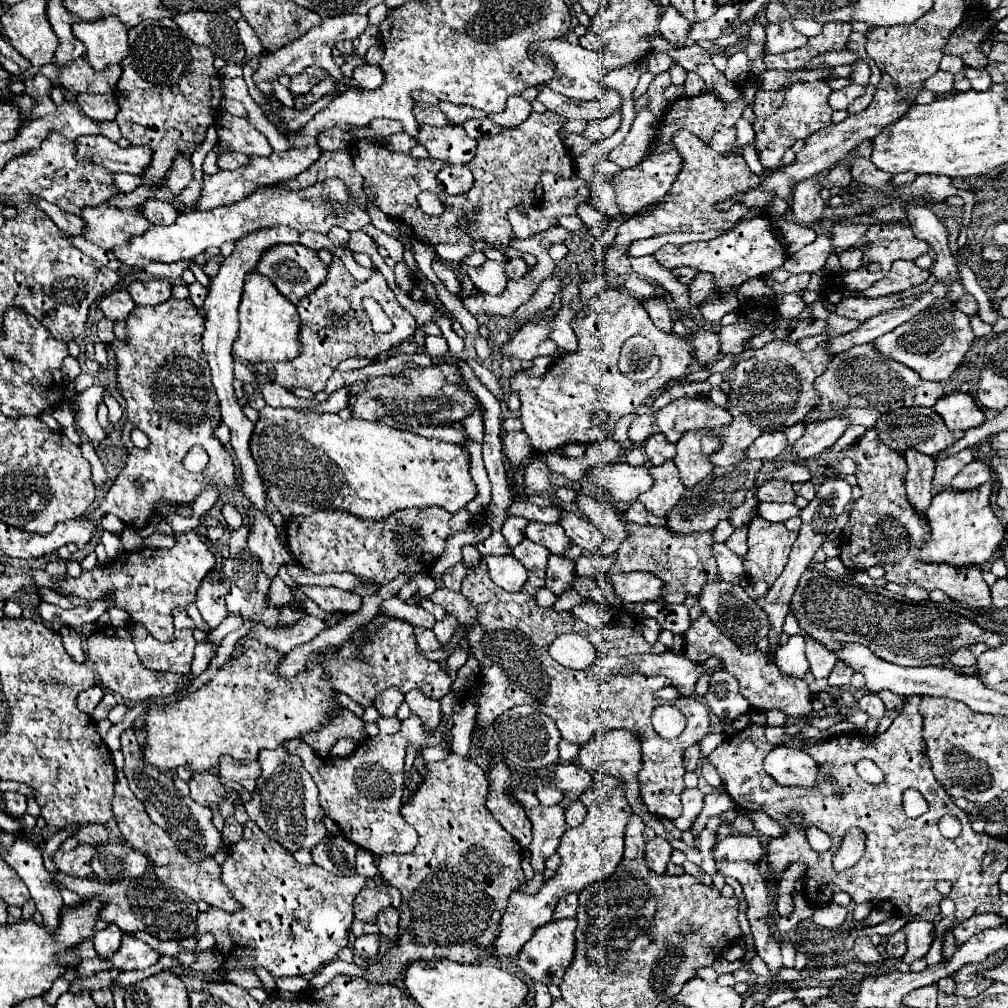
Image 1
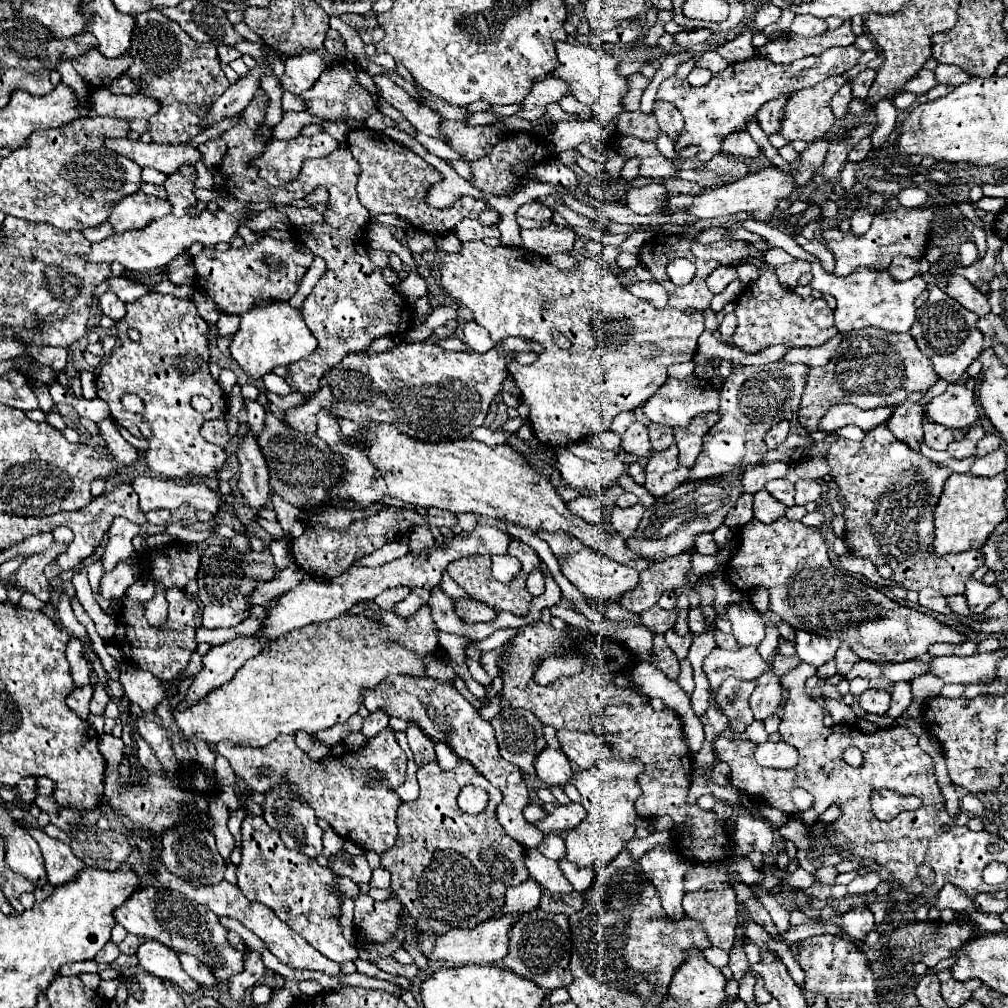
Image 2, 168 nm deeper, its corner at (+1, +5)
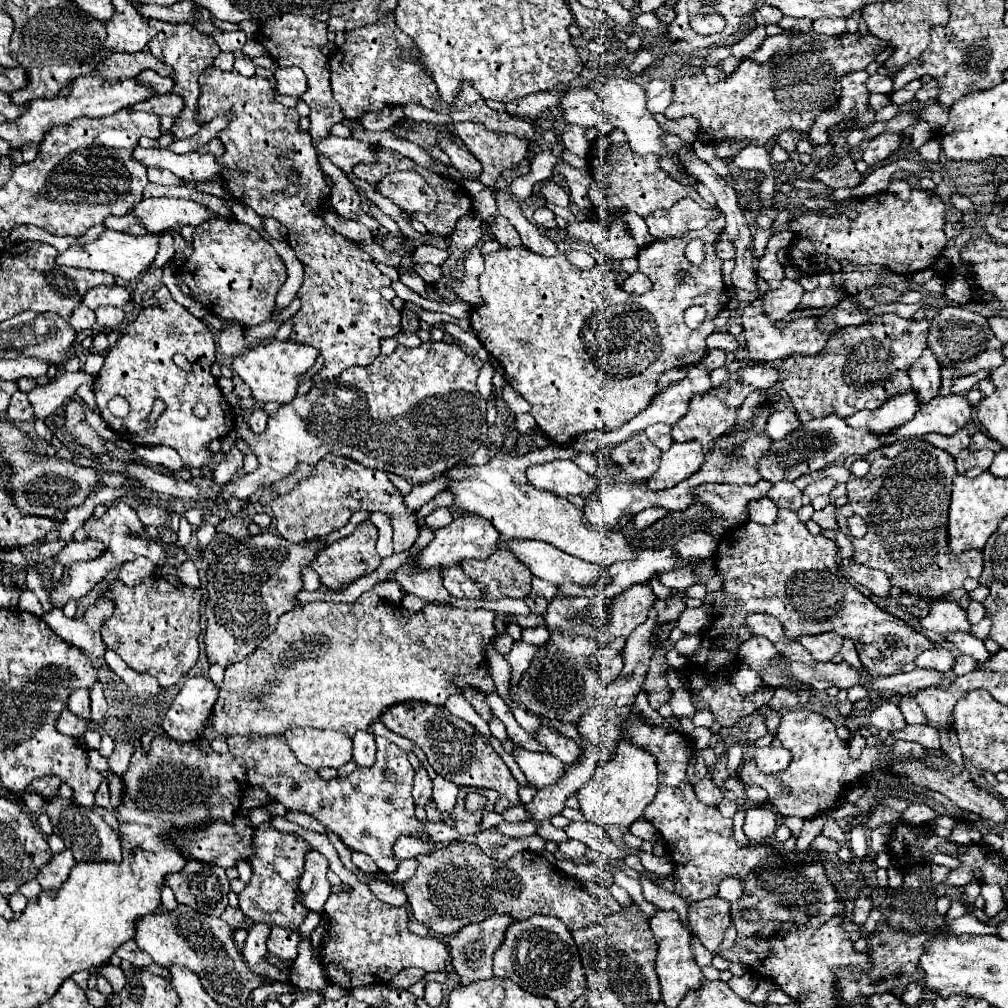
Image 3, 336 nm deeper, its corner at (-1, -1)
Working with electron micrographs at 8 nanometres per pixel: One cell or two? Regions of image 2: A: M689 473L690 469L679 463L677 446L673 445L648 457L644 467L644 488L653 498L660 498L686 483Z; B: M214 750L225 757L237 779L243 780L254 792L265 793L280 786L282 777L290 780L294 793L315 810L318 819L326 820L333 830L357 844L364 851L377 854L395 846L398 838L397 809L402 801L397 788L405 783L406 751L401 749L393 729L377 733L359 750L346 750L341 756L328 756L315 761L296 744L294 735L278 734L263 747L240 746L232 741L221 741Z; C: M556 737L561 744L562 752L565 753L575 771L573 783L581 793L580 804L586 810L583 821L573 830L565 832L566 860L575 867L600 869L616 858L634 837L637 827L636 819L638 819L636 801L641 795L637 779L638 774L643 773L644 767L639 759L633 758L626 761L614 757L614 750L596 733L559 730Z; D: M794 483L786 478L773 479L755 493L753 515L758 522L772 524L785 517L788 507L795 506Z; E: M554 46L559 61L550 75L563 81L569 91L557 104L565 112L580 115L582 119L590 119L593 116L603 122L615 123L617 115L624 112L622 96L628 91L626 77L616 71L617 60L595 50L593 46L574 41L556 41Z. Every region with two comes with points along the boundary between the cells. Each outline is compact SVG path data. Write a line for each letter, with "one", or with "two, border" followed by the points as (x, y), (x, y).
A: one
B: one
C: two, border (613, 757), (599, 760), (589, 769), (577, 770), (575, 772)
D: two, border (764, 490), (776, 499), (787, 507)
E: two, border (569, 93), (584, 104), (593, 115)

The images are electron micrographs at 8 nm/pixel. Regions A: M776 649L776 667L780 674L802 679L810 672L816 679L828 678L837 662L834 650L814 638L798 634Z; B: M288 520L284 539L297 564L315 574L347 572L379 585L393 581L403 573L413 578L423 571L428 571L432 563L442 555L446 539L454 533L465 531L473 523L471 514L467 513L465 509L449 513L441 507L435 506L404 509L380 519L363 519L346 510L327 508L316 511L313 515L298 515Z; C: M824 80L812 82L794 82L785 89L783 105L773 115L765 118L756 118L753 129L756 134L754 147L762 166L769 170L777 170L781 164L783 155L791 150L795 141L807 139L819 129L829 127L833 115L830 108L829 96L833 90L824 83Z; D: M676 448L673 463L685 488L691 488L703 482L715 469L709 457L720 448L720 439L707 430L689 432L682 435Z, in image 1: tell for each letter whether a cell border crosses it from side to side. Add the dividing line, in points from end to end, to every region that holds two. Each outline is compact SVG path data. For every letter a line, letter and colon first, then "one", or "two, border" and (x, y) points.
A: two, border (805, 635), (804, 654), (808, 662), (809, 671)
B: one
C: one
D: one

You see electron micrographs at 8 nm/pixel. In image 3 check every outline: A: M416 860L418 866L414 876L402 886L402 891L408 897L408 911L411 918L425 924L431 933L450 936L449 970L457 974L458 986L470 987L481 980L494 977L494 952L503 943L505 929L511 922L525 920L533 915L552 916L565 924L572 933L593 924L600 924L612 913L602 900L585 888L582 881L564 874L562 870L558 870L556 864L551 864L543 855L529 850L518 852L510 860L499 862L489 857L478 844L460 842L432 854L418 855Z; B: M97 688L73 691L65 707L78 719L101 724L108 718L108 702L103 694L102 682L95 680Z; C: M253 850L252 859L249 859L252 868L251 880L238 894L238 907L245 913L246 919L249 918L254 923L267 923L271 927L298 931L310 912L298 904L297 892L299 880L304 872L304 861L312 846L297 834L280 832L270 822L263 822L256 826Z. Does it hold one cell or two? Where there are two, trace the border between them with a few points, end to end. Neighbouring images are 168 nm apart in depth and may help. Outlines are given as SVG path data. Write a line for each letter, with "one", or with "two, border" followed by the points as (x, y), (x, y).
A: two, border (514, 920), (506, 914), (494, 914), (483, 920), (468, 923), (449, 935)
B: two, border (90, 690), (89, 707), (91, 719)
C: one

